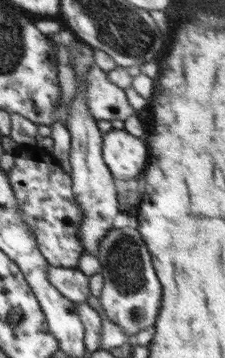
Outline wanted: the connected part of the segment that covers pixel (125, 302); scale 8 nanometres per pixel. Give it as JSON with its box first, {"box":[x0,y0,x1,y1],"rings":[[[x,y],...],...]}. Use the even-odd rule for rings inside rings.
{"box":[97,227,162,337],"rings":[[[130,227],[109,230],[100,243],[97,259],[102,265],[100,274],[104,277],[104,286],[98,297],[104,316],[121,330],[125,330],[123,334],[129,337],[153,329],[162,302],[162,285],[152,264],[152,254],[140,230]]]}

